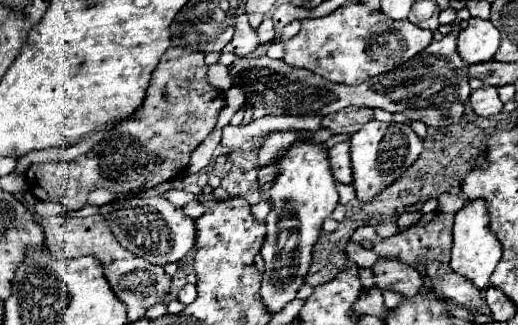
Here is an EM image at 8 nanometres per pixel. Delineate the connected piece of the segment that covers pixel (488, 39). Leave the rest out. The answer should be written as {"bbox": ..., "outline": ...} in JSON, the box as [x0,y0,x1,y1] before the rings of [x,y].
{"bbox":[457,17,499,63],"outline":[[[471,17],[457,37],[457,51],[465,63],[483,63],[493,59],[499,47],[499,31],[491,21]]]}

